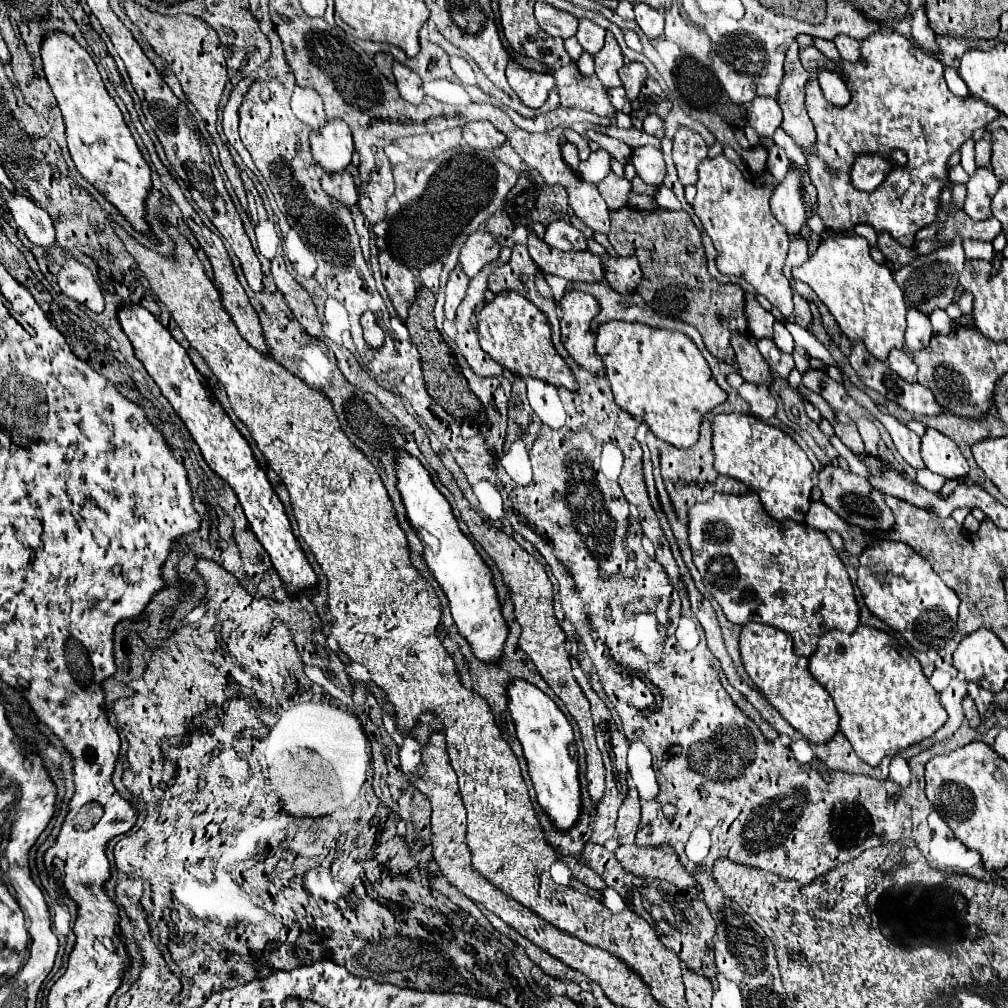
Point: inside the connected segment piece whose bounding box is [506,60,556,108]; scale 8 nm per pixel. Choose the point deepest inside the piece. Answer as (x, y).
(532, 88)

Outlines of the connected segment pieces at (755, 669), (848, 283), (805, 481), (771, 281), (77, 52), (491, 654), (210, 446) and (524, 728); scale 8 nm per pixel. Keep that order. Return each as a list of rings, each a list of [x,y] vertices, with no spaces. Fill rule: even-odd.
[[[744,624],[740,632],[740,654],[752,682],[758,686],[770,706],[776,708],[782,718],[792,724],[794,730],[798,730],[806,740],[814,744],[824,744],[836,734],[838,712],[834,702],[810,674],[808,658],[794,654],[790,634],[768,624]]]
[[[842,234],[822,240],[816,254],[794,268],[792,276],[806,282],[828,306],[850,342],[864,342],[876,360],[884,362],[892,348],[904,348],[906,304],[902,290],[896,286],[892,272],[872,260],[866,238],[858,234]]]
[[[718,414],[712,420],[712,450],[714,450],[714,468],[730,478],[744,482],[752,492],[762,498],[764,510],[776,518],[778,522],[792,518],[794,522],[804,522],[804,516],[810,506],[810,490],[812,490],[812,462],[804,454],[804,450],[794,442],[792,436],[782,432],[780,428],[768,426],[760,418],[752,414]]]
[[[724,154],[700,162],[696,188],[698,194],[692,206],[718,252],[718,270],[728,276],[744,278],[756,288],[758,294],[766,296],[772,302],[772,306],[776,306],[782,312],[784,318],[790,318],[792,288],[786,276],[782,274],[784,258],[788,252],[788,236],[784,226],[780,226],[780,222],[776,222],[776,218],[770,212],[768,200],[772,190],[764,186],[756,188]]]
[[[60,30],[44,32],[40,44],[44,74],[62,112],[68,150],[78,172],[102,192],[138,232],[150,236],[150,228],[144,220],[144,200],[152,186],[150,166],[142,158],[120,108],[104,88],[92,56],[72,36]]]
[[[406,450],[394,452],[396,484],[406,508],[406,518],[424,548],[424,562],[446,594],[458,632],[470,642],[472,652],[482,662],[496,662],[508,636],[508,626],[500,612],[500,602],[492,584],[490,568],[484,564],[474,544],[460,532],[448,500],[434,486],[428,470]]]
[[[136,304],[120,306],[120,310],[116,310],[116,316],[118,316],[118,322],[120,322],[124,334],[130,338],[130,342],[134,346],[136,358],[144,364],[148,376],[156,382],[156,386],[162,390],[164,398],[172,404],[172,408],[176,410],[180,420],[190,430],[206,464],[212,468],[214,474],[218,474],[224,482],[228,482],[230,488],[236,492],[240,506],[244,508],[244,514],[246,514],[254,534],[258,536],[258,540],[266,548],[266,552],[270,554],[270,560],[276,566],[278,574],[282,576],[286,588],[292,594],[298,594],[300,590],[314,588],[316,574],[310,568],[310,564],[302,552],[302,546],[298,544],[296,536],[292,534],[292,528],[290,528],[290,522],[288,522],[282,502],[278,500],[276,492],[272,490],[264,470],[254,460],[254,454],[252,454],[248,442],[242,438],[238,428],[232,424],[232,420],[228,418],[228,414],[216,400],[212,388],[208,386],[206,378],[192,364],[186,350],[142,306],[136,306]]]
[[[514,678],[512,684],[508,682],[508,712],[516,726],[516,736],[524,748],[538,804],[548,812],[558,830],[570,830],[580,812],[578,752],[570,722],[550,696],[522,678]]]

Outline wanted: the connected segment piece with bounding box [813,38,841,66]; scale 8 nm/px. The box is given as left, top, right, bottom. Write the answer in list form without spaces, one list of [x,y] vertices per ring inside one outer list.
[[[813,38],[813,44],[820,50],[827,58],[830,58],[836,66],[840,63],[840,54],[833,41],[827,41],[821,38]]]

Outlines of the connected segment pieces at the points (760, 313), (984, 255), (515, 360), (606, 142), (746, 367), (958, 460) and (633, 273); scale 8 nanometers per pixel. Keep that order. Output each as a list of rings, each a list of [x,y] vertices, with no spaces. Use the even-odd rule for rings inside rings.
[[[746,294],[746,318],[748,318],[748,326],[756,338],[772,336],[772,314],[768,310],[764,310],[752,294]]]
[[[968,238],[964,240],[964,254],[966,254],[966,260],[992,260],[994,248],[992,248],[992,242]]]
[[[504,292],[492,302],[484,304],[484,308],[478,312],[478,336],[482,350],[486,350],[486,354],[490,354],[512,374],[518,374],[520,378],[538,378],[568,390],[578,390],[576,378],[552,346],[548,318],[524,296],[516,292]]]
[[[588,130],[588,132],[586,132],[586,138],[588,138],[588,140],[594,140],[594,142],[598,144],[598,148],[606,150],[606,152],[608,152],[612,158],[616,158],[618,162],[622,162],[622,164],[628,164],[628,162],[630,162],[630,152],[632,152],[632,148],[626,146],[624,142],[620,142],[620,140],[616,140],[616,138],[610,138],[610,136],[602,134],[602,132],[594,132],[594,130]]]
[[[736,336],[736,338],[732,338],[732,348],[736,352],[738,372],[746,382],[764,384],[764,386],[772,384],[770,368],[764,362],[764,358],[760,356],[754,338],[738,338]]]
[[[926,428],[920,446],[920,456],[928,470],[946,478],[964,478],[968,474],[968,462],[962,456],[960,448],[938,430]]]
[[[628,256],[628,258],[606,258],[606,262],[604,262],[604,278],[608,280],[608,284],[616,292],[630,294],[640,284],[642,272],[640,272],[638,260],[634,256]]]

